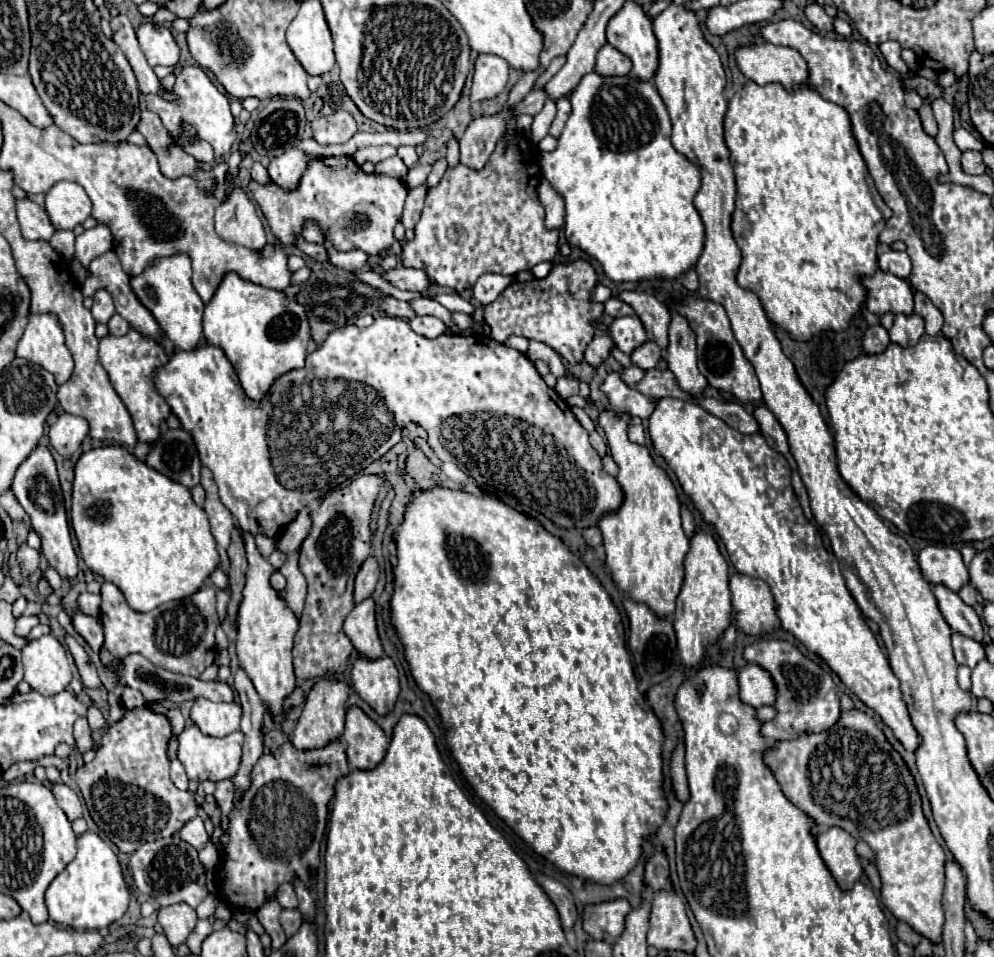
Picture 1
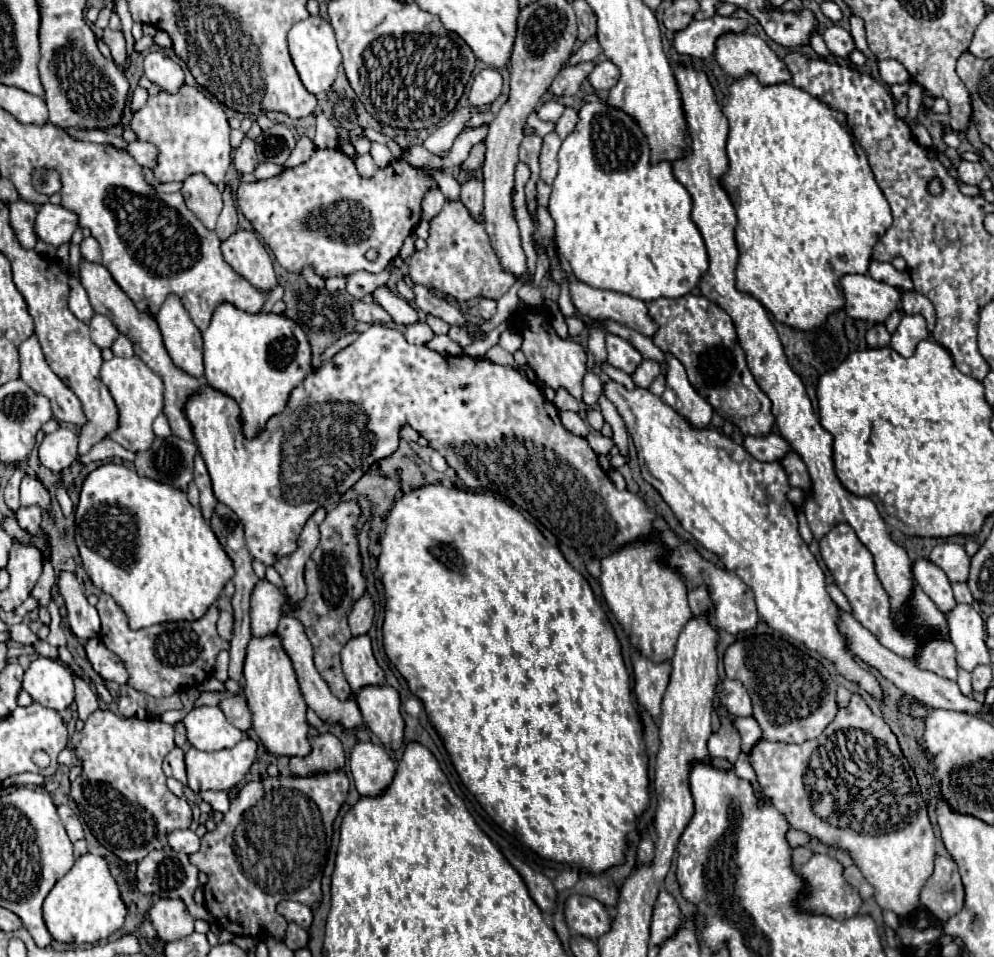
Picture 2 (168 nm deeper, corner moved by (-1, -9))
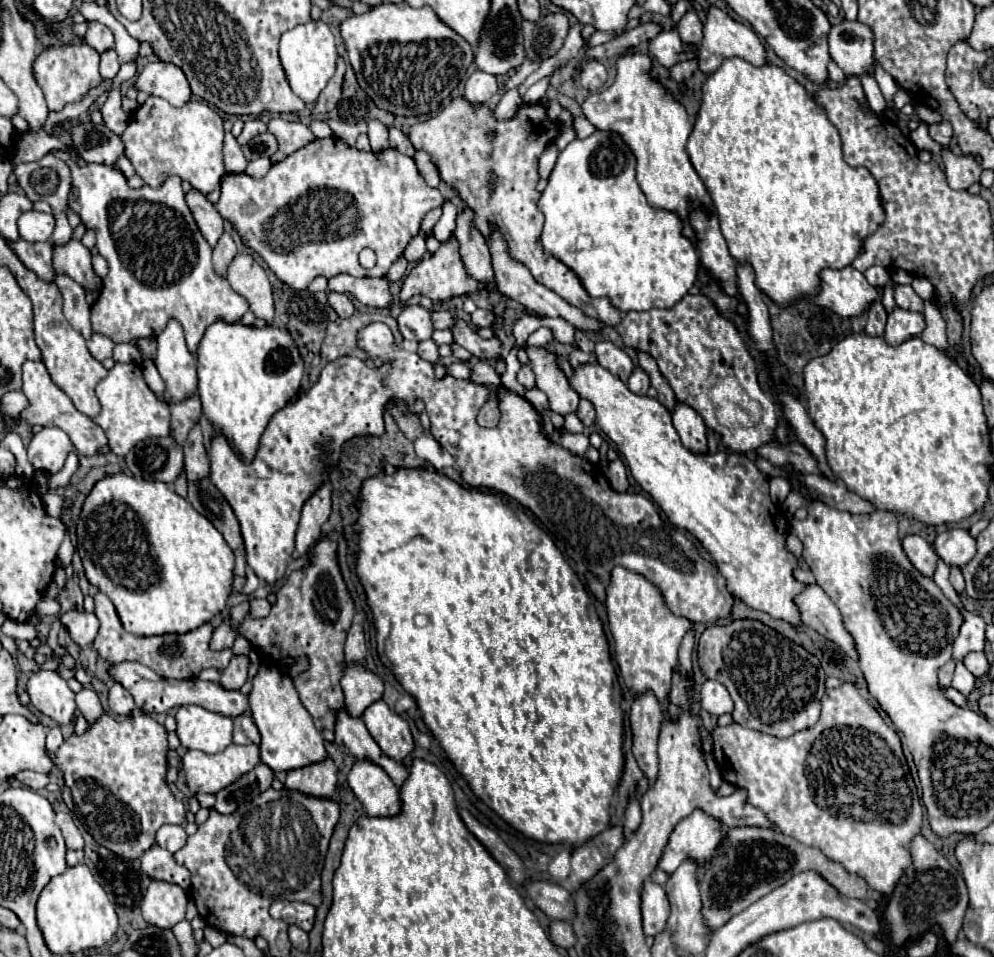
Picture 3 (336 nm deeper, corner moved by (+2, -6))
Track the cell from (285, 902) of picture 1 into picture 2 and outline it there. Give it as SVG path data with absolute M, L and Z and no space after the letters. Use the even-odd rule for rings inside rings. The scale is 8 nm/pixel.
M282 901L278 903L276 911L286 919L286 921L292 921L304 929L308 929L312 925L312 911L308 905L302 905L302 903L296 903L296 901Z

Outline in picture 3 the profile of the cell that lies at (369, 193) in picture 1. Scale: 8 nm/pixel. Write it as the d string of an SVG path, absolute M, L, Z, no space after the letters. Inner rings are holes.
M331 136L331 138L323 138L323 140L313 140L311 144L303 146L303 148L297 150L295 154L287 156L283 162L273 164L271 170L269 170L263 178L251 178L251 176L247 176L247 174L229 174L229 176L221 182L221 198L219 198L219 202L217 202L215 206L217 206L219 214L221 214L223 218L227 218L227 220L235 226L235 230L239 232L239 236L243 238L243 242L247 242L247 244L267 262L267 266L275 272L275 276L277 276L281 282L289 284L293 290L305 290L305 288L309 286L309 282L311 282L313 278L317 278L317 276L331 278L331 276L337 276L337 274L341 274L341 272L351 274L351 276L385 276L385 274L389 272L389 266L395 262L395 258L403 254L407 242L419 232L419 224L421 224L423 216L425 216L431 208L441 206L441 204L443 204L443 196L439 194L437 188L431 188L431 186L423 180L423 176L421 176L421 172L419 172L419 168L417 168L417 164L415 164L413 158L409 158L409 156L405 156L405 154L393 150L393 148L387 148L387 150L381 150L381 152L359 152L357 148L349 148L341 138ZM361 248L373 248L373 250L375 250L375 254L377 254L377 264L375 264L375 268L365 270L365 268L359 264L357 256L359 256Z

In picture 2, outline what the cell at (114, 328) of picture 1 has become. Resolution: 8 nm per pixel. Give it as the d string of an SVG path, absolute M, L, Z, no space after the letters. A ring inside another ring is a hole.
M120 335L114 345L112 345L112 351L116 357L132 357L134 355L134 349L132 349L132 343L128 341L128 337Z

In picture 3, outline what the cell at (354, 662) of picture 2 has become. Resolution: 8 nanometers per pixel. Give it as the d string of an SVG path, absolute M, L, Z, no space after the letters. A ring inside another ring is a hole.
M345 662L341 688L345 694L345 708L353 716L361 716L369 704L383 696L383 680L363 662Z

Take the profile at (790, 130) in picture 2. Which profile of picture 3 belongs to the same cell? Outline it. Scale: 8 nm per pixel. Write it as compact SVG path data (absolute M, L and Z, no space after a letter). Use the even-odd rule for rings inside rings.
M727 58L717 72L713 72L705 84L703 84L703 102L701 102L701 110L695 122L695 128L689 136L689 158L693 168L697 170L697 174L701 176L707 192L711 194L713 206L717 210L719 222L721 222L721 232L727 240L729 252L731 256L739 262L745 264L749 262L755 270L755 284L759 290L763 290L777 306L791 306L797 300L803 298L811 298L819 294L821 288L821 270L823 268L845 268L851 266L853 260L857 258L857 254L861 252L863 246L863 238L871 236L871 232L875 232L879 228L879 224L883 224L883 204L881 204L881 196L879 196L879 186L875 182L875 178L871 176L871 172L867 172L867 168L853 168L843 160L843 150L841 150L841 140L839 140L839 130L829 122L825 110L815 104L809 96L807 90L793 80L791 76L787 76L779 66L753 66L741 58Z

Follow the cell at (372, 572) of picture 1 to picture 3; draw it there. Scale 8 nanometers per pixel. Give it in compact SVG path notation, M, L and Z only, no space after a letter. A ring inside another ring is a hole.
M353 624L347 632L345 658L349 662L363 662L365 660L365 636L363 636L363 626L361 624Z

